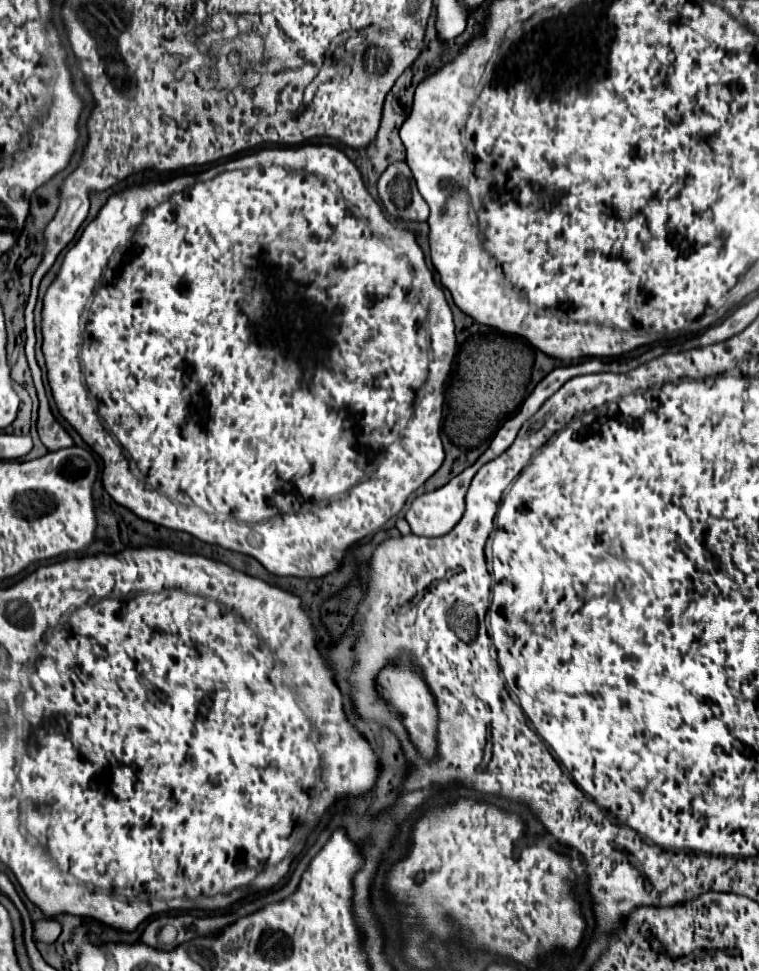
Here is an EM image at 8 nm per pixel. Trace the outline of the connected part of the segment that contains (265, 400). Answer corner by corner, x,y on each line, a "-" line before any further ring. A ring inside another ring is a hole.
310,143
296,149
263,148
241,157
242,169
221,171
207,181
199,181
194,175
148,181
113,195
103,205
99,215
85,227
79,241
65,253
61,269
43,299
43,355
47,363
47,379
49,387
53,385
51,393
59,413
103,459
103,487
119,505
131,509
145,521
187,531
205,543
251,555
273,575
323,577
339,567
347,547
365,535
379,531
393,515
397,515
407,497
443,463
445,453
439,437
439,425
443,411
443,383
451,371
455,355
455,325
445,295
433,281
415,235
398,227
396,221
383,213
365,189
361,173
343,150
329,144
-
117,249
125,249
121,263
107,269
109,259
-
127,455
145,475
145,483
131,473

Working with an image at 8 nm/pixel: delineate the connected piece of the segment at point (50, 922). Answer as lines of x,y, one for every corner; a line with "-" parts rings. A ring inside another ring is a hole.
41,917
37,923
35,923
35,941
41,941
41,943
55,943
57,937
61,935
61,923
53,917

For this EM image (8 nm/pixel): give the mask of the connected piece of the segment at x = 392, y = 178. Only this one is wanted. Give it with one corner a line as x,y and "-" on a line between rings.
399,161
389,165
381,175
377,189
381,205
391,217
403,221
427,221
429,207
419,195
407,163

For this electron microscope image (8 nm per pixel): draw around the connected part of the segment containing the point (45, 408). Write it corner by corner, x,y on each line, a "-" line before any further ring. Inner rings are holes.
35,363
35,367
31,365
33,381
35,381
35,387
37,387
37,395
39,395
39,421
37,421
39,437
41,437
43,445
49,451
57,451
57,449
63,449
63,447
71,447
73,445
73,437
53,417
51,407
49,407
49,401
47,401
45,387
43,387
43,381
41,381
41,371
37,371
37,369
40,369
38,363

